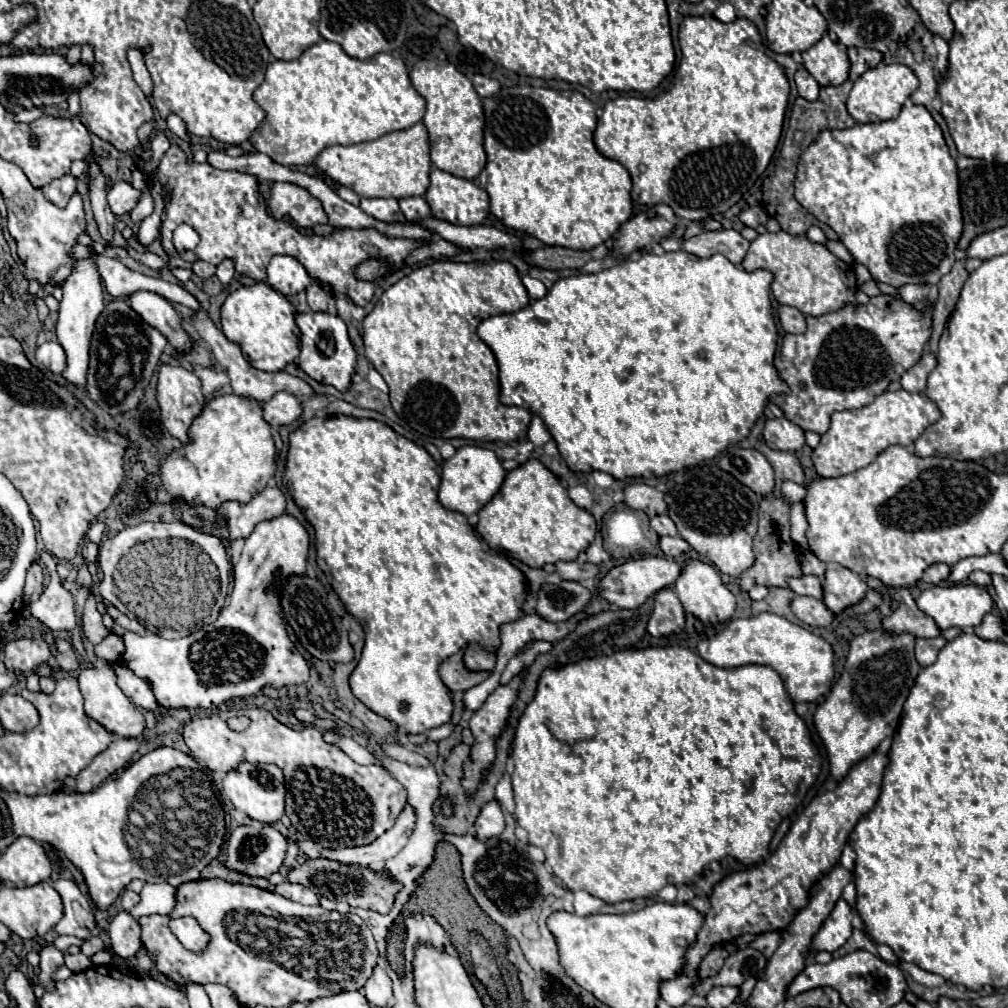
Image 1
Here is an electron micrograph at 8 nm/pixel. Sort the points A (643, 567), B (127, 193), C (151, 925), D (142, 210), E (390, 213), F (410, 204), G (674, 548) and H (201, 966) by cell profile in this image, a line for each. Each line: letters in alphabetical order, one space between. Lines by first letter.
A
B
C H
D
E
F
G

